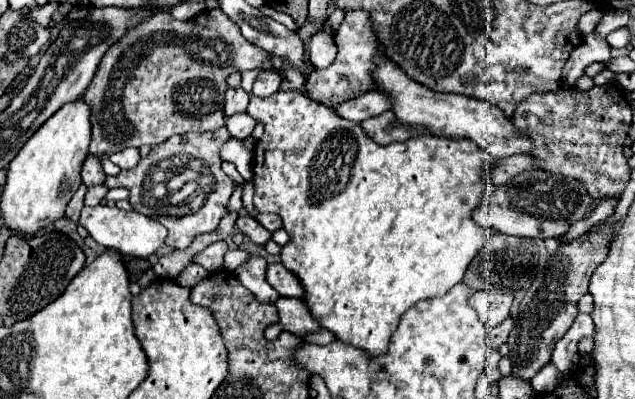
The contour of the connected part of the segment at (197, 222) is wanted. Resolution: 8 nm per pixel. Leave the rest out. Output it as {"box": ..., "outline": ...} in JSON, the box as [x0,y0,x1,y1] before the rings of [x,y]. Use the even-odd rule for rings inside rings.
{"box":[106,129,234,249],"outline":[[[218,129],[218,131],[208,131],[208,133],[184,133],[184,135],[174,135],[172,139],[154,145],[150,155],[140,159],[140,163],[134,169],[128,171],[120,171],[120,175],[116,177],[108,177],[106,185],[108,187],[126,187],[130,191],[130,203],[134,207],[134,211],[148,215],[150,219],[156,219],[158,223],[162,223],[168,229],[168,239],[166,245],[174,247],[174,249],[184,249],[188,247],[194,237],[208,233],[208,231],[216,231],[220,219],[230,211],[228,209],[228,199],[234,191],[234,181],[232,177],[228,177],[222,171],[222,159],[220,159],[220,149],[226,141],[230,141],[232,135],[228,129]],[[184,187],[190,187],[190,195],[182,193]]]}

